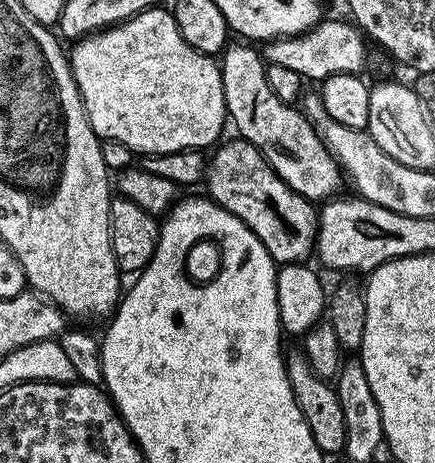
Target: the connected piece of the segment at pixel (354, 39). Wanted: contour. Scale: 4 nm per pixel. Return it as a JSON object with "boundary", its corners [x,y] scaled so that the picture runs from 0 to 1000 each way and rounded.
{"boundary":[[[770,41],[752,50],[749,43],[736,48],[733,56],[717,58],[699,76],[621,86],[602,104],[602,123],[616,138],[634,136],[674,149],[674,158],[694,162],[706,175],[740,175],[768,162],[814,162],[832,156],[832,145],[844,136],[846,95],[837,78],[805,48],[798,50],[777,50]]]}

